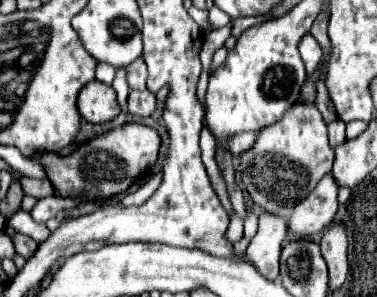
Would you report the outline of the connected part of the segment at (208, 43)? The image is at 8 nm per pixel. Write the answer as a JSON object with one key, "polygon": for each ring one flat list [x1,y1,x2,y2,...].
{"polygon":[[232,22,225,27,211,31,203,40,203,46,200,52,200,60,202,64,201,80,199,80,199,90,197,96,199,100,205,104,205,90,207,90,207,80,209,80,211,72,212,58,216,50,221,48,228,37,231,36]]}

